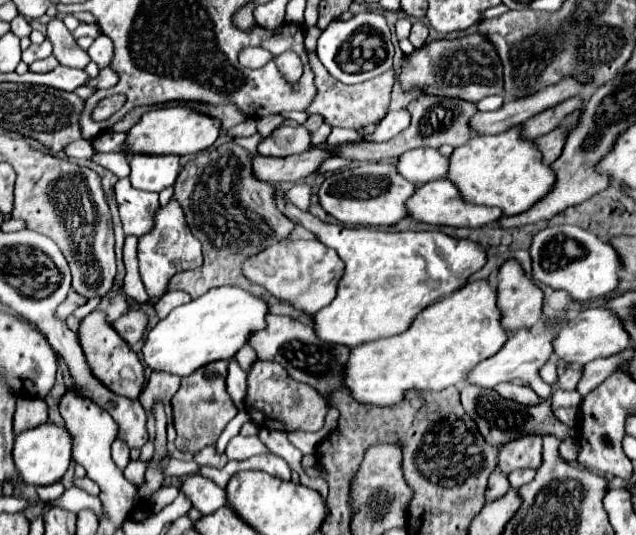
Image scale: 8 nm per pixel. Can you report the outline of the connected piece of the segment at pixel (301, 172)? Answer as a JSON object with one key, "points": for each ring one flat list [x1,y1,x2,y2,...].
{"points":[[311,147,309,151,301,155,291,157,253,157,253,175,265,183,271,185,283,185,283,183,297,183,299,179,305,179,307,175,315,173,321,161,331,157,327,151,319,151,317,147]]}

